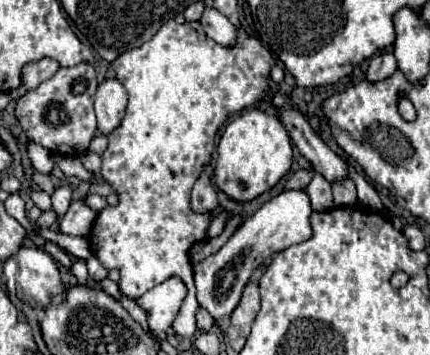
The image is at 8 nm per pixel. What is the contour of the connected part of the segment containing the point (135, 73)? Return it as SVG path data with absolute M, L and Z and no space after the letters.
M169 20L161 26L161 32L153 36L153 40L145 42L141 48L121 54L113 62L117 80L129 92L129 106L121 126L107 136L109 146L101 156L101 176L117 192L119 204L107 206L97 214L89 234L89 246L105 268L117 268L121 272L119 288L127 298L139 300L147 290L173 276L183 280L187 296L173 322L173 330L179 338L191 338L197 332L195 314L199 310L199 304L195 300L193 264L189 260L189 250L193 248L193 244L207 238L207 230L211 226L213 216L211 212L197 214L191 208L193 184L197 182L201 168L209 162L213 154L215 134L219 126L227 120L227 116L253 106L267 94L269 70L275 64L271 52L259 40L249 38L239 28L239 24L237 32L239 46L229 50L209 40L199 22L177 24L175 20Z

